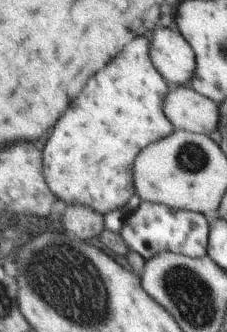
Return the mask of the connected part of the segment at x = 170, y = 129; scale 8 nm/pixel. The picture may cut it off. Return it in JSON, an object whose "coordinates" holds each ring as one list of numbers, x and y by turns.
{"coordinates":[[144,36,136,38,134,44,128,44,118,58,114,58,104,70,100,70,88,80,76,102,52,128,52,134,42,150,42,156,46,184,52,194,57,196,56,200,64,201,68,205,86,205,101,215,122,210,130,197,135,194,133,166,138,153,146,146,174,132,175,128,166,118,163,109,171,86,155,69,148,52,150,42]]}

